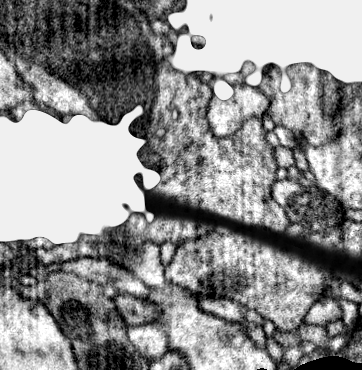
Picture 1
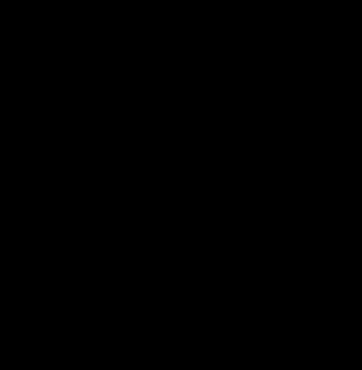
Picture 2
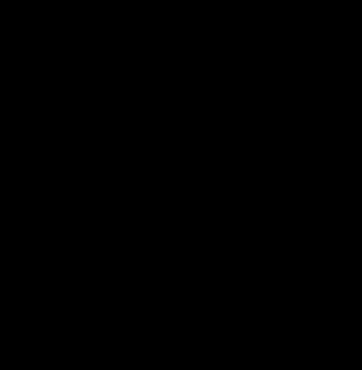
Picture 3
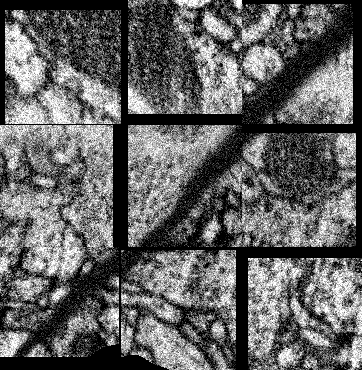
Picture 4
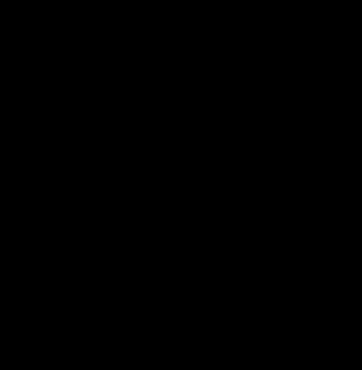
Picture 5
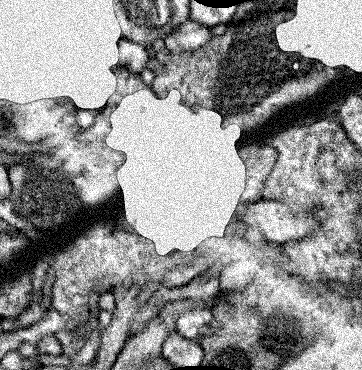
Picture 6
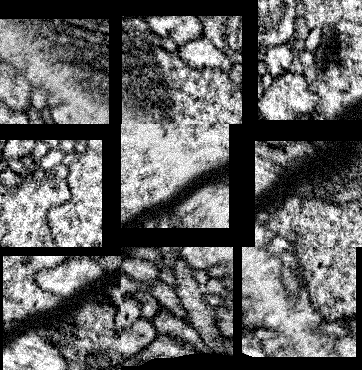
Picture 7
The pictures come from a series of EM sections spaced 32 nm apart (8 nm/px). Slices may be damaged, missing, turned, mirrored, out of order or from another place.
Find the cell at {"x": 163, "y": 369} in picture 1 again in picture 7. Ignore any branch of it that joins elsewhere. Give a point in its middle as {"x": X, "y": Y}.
{"x": 130, "y": 341}

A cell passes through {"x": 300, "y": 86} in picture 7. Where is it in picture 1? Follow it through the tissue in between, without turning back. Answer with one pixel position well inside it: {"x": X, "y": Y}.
{"x": 227, "y": 110}

